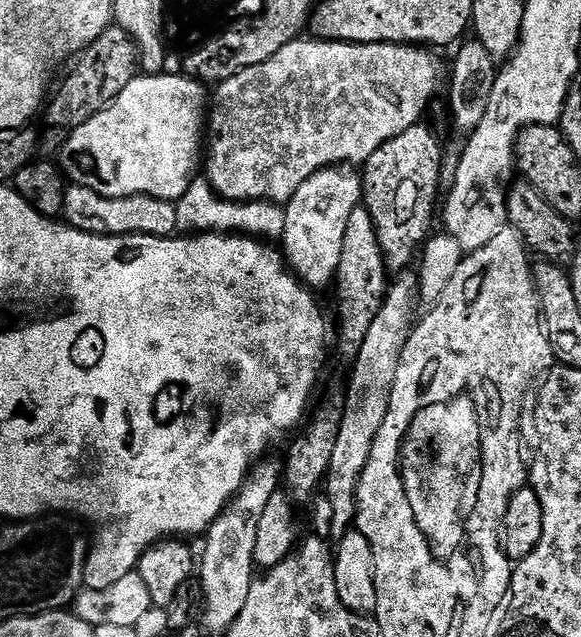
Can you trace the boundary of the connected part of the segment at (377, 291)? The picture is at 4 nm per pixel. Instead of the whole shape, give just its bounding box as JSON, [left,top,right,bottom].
[333,205,385,363]

